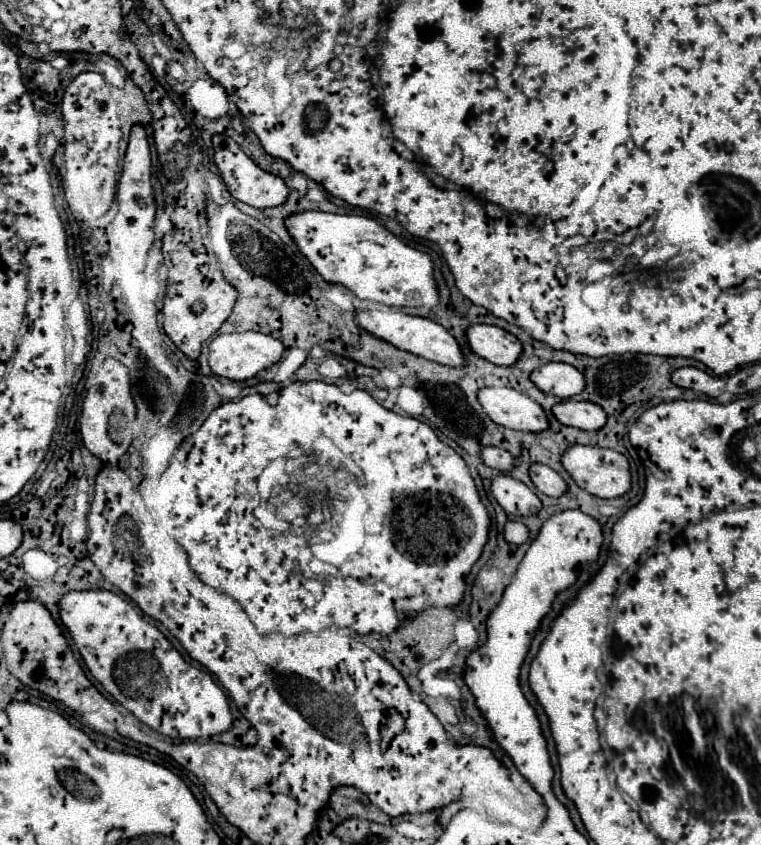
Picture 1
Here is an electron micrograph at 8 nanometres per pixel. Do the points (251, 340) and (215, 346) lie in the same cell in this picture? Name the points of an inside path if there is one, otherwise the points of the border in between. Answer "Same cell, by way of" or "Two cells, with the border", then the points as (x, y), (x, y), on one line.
Same cell, by way of (233, 343)

